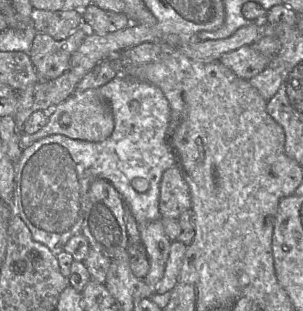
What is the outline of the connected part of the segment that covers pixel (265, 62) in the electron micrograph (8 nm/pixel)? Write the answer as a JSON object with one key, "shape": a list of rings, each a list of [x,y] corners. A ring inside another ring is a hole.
{"shape":[[[245,45],[223,54],[219,62],[238,77],[249,80],[267,68],[271,59],[272,57],[267,57],[255,50],[252,45]]]}

